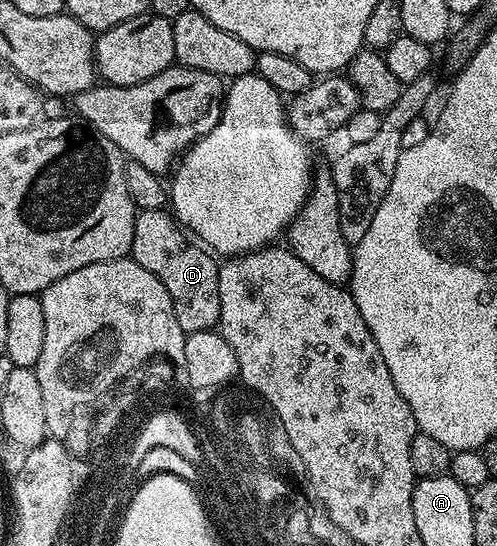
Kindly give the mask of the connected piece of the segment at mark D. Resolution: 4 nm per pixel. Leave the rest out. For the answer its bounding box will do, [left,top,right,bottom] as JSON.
[129,210,219,335]

